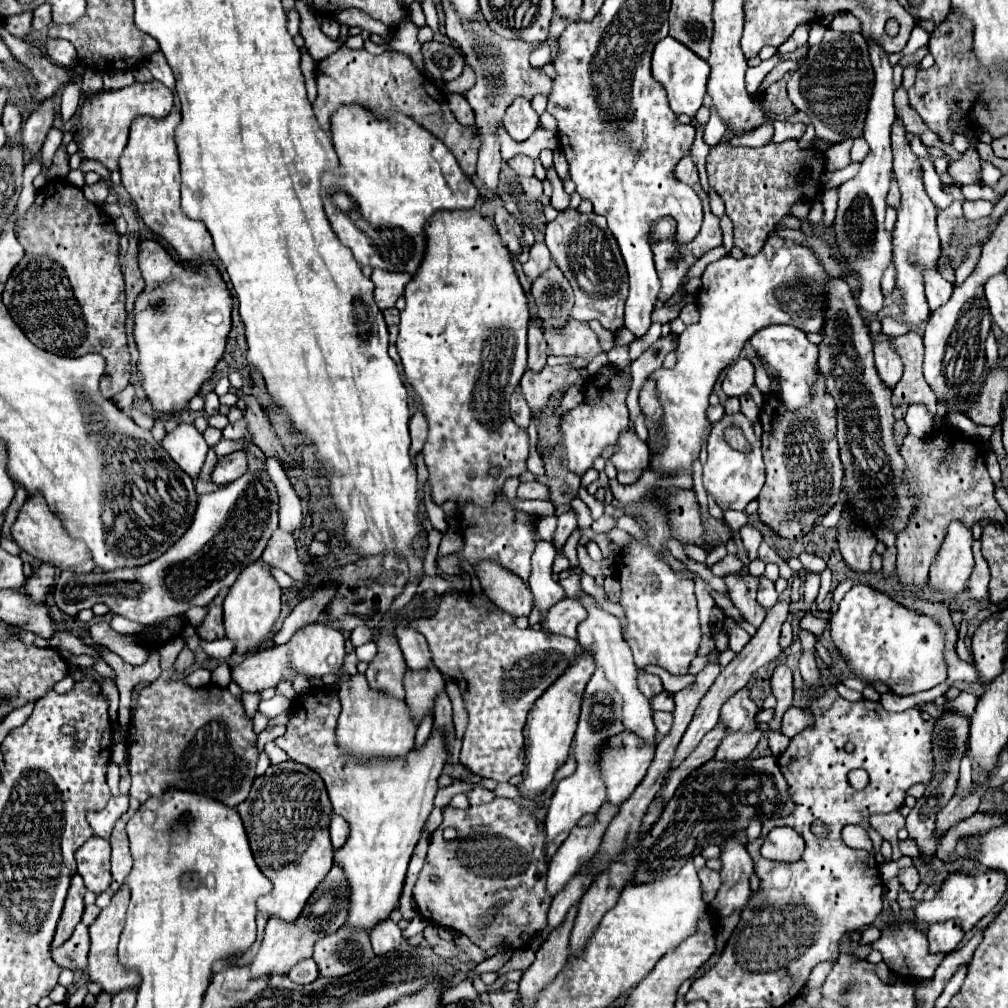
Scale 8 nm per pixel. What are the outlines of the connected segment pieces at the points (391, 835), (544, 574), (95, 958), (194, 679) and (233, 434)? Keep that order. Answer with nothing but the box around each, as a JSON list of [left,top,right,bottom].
[[274,688,448,932],[528,536,564,624],[88,886,140,996],[184,668,210,688],[222,420,248,440]]

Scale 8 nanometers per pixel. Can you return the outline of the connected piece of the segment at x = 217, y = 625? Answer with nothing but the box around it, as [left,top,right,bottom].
[198,590,228,640]

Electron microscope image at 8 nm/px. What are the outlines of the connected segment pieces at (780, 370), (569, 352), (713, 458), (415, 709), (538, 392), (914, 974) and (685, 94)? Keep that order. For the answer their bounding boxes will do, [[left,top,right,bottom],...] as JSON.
[[750,326,818,412],[542,318,602,360],[704,414,764,510],[404,666,444,726],[520,366,588,412],[872,922,944,982],[652,36,710,116]]

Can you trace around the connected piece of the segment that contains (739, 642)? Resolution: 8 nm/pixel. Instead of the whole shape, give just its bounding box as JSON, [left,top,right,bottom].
[726,620,750,652]

